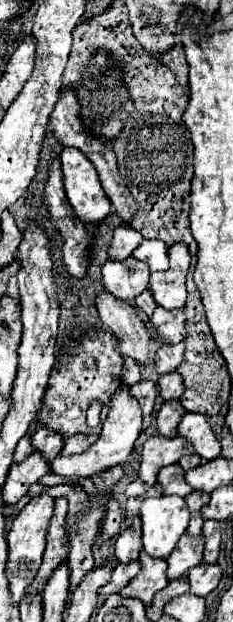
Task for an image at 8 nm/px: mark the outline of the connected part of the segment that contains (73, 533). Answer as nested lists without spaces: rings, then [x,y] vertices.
[[[60,484],[50,488],[50,496],[66,496],[68,498],[68,514],[66,514],[66,544],[68,544],[68,564],[70,564],[70,578],[72,586],[70,592],[74,590],[74,584],[82,580],[82,576],[94,568],[94,556],[92,556],[92,546],[104,516],[104,506],[98,506],[98,502],[90,502],[86,490],[72,490],[72,484]]]

